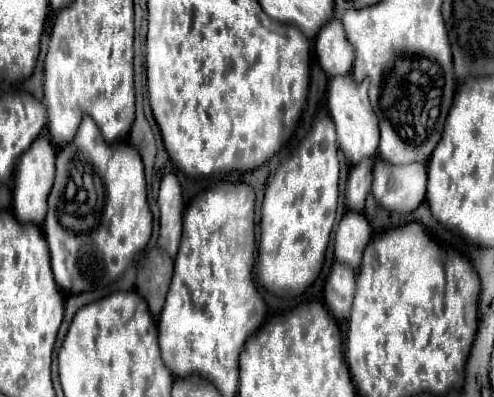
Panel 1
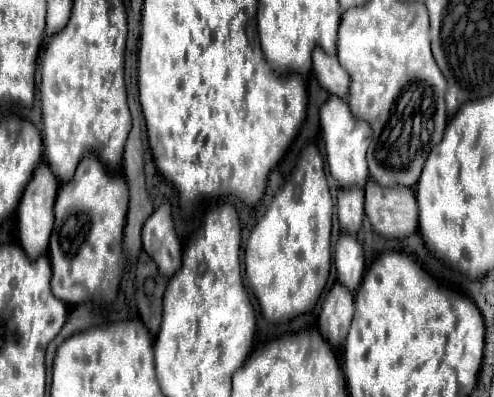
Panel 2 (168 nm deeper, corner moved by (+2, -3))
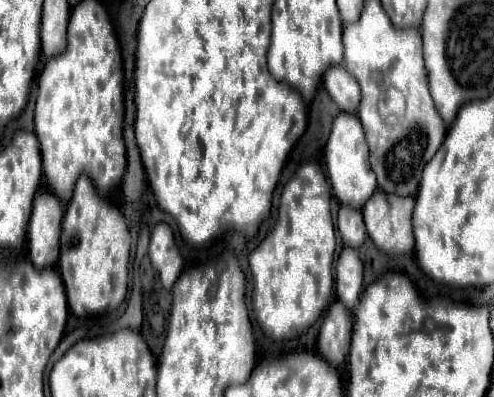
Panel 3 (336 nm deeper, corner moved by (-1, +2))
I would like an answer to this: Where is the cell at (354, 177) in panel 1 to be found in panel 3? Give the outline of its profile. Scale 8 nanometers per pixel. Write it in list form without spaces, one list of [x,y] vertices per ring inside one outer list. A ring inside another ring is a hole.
[[[340,205],[336,223],[338,223],[338,231],[342,235],[344,245],[358,249],[364,243],[366,231],[364,231],[364,217],[362,217],[360,209],[354,209],[354,207],[348,207],[348,205]]]

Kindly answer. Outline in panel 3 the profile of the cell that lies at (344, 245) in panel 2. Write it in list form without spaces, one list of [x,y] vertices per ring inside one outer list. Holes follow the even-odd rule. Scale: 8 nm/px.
[[[344,247],[336,263],[336,293],[348,309],[358,303],[358,297],[362,293],[362,281],[364,265],[358,257],[358,251],[352,247]]]

